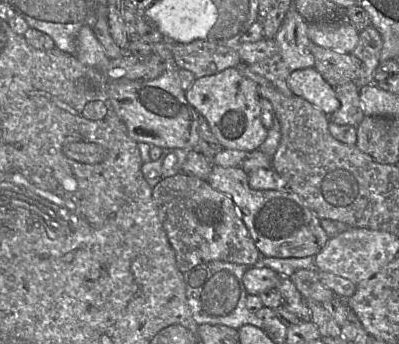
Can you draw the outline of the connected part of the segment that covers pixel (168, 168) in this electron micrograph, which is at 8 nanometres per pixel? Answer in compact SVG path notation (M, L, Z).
M165 148L157 160L142 163L141 171L149 186L153 188L162 179L179 173L186 160L187 151L180 148Z

